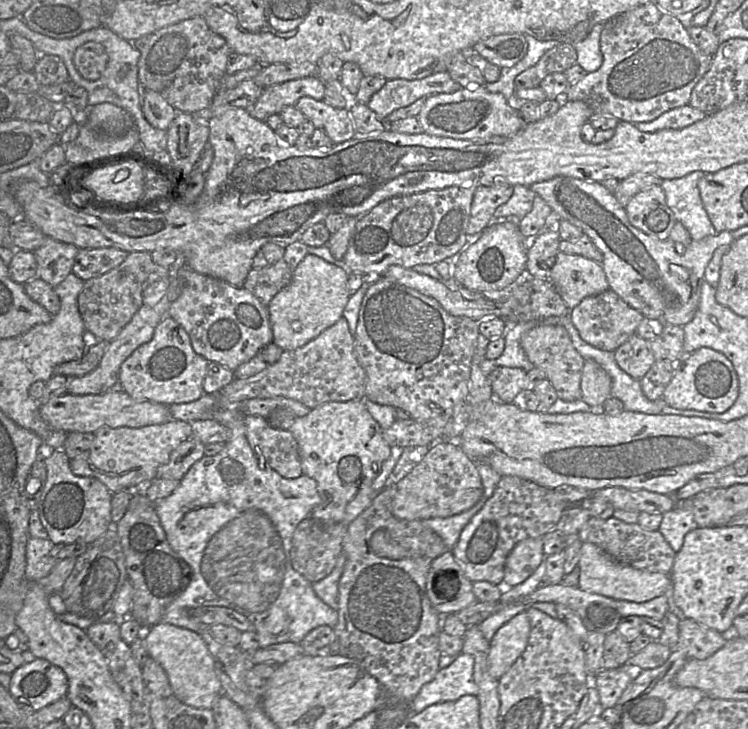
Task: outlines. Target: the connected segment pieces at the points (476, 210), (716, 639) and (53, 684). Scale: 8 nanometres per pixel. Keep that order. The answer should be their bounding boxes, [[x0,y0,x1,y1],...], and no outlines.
[[466,185,512,234],[677,619,726,659],[9,658,66,712]]

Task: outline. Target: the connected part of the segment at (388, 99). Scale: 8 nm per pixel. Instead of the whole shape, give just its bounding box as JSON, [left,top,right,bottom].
[367,71,462,121]

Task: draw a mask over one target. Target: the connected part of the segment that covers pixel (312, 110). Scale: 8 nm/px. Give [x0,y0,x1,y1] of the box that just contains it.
[295,96,357,144]

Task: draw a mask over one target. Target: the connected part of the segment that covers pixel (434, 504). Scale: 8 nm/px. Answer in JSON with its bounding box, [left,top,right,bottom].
[391,444,483,520]

